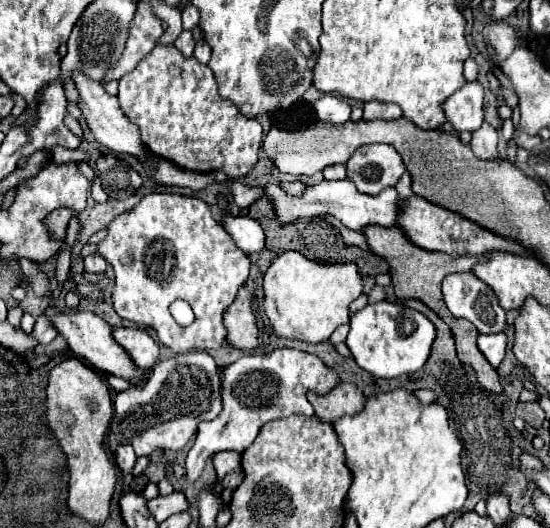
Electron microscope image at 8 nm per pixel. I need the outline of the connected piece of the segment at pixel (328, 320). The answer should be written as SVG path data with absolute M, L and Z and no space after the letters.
M299 252L277 256L263 280L265 314L281 338L297 338L303 342L325 342L337 326L349 322L349 304L361 296L363 280L355 262L319 264Z

